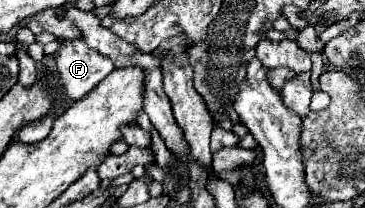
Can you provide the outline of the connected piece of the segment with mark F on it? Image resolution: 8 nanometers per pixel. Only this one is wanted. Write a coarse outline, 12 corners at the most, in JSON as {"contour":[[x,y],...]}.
{"contour":[[84,40],[58,46],[62,94],[76,102],[114,70]]}

